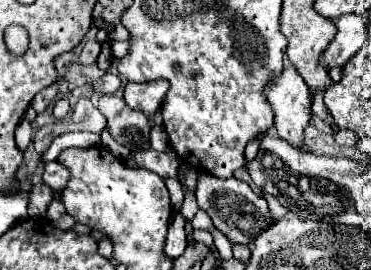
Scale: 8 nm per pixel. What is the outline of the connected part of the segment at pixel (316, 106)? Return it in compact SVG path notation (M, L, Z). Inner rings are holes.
M316 92L316 94L314 94L314 100L312 100L312 114L318 116L318 118L320 118L322 122L326 122L328 126L334 126L334 120L330 118L330 114L328 114L324 102L322 102L322 92Z

